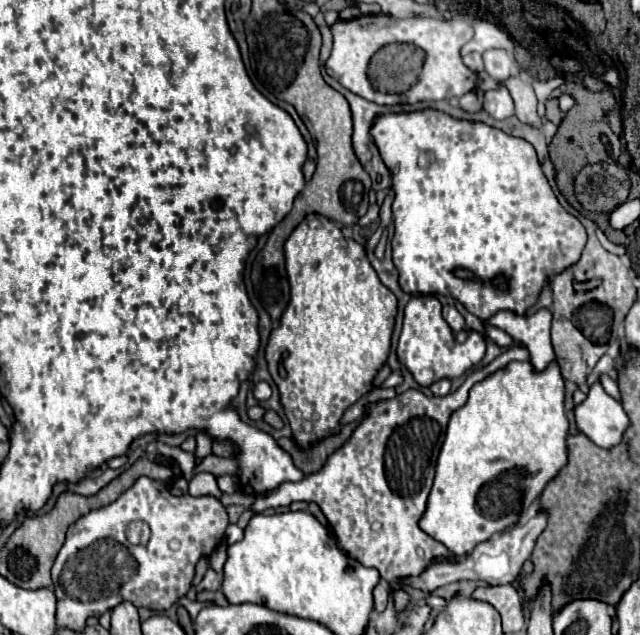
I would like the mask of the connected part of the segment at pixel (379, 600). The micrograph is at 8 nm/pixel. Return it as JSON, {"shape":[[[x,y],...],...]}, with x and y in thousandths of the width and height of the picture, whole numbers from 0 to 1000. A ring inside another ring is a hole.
{"shape":[[[594,917],[594,920],[584,926],[584,961],[588,961],[588,964],[600,964],[603,948],[606,948],[606,926],[603,926],[600,917]]]}

